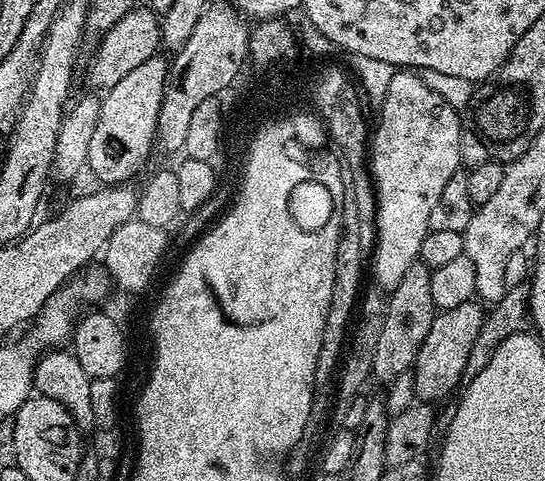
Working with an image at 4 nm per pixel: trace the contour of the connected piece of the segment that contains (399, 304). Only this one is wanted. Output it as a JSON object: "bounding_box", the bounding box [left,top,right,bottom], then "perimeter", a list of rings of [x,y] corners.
{"bounding_box":[371,261,436,383],"perimeter":[[[417,261],[406,271],[398,287],[391,290],[386,301],[382,333],[372,359],[371,372],[376,381],[378,379],[384,381],[383,383],[390,383],[398,374],[407,372],[415,363],[436,314],[431,294],[431,279],[431,270]]]}

